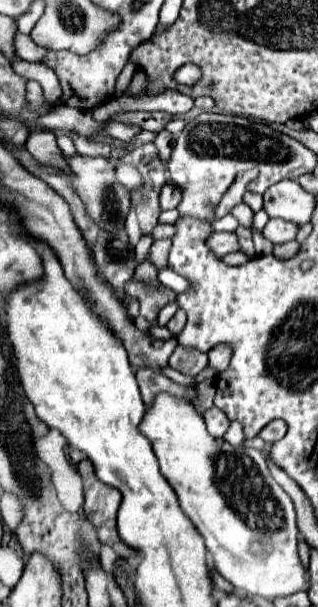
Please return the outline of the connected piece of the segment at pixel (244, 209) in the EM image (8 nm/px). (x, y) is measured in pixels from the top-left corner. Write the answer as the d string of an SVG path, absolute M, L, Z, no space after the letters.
M238 204L238 206L232 210L232 216L240 222L240 226L244 226L244 228L250 228L250 226L252 226L254 212L252 212L246 204Z

